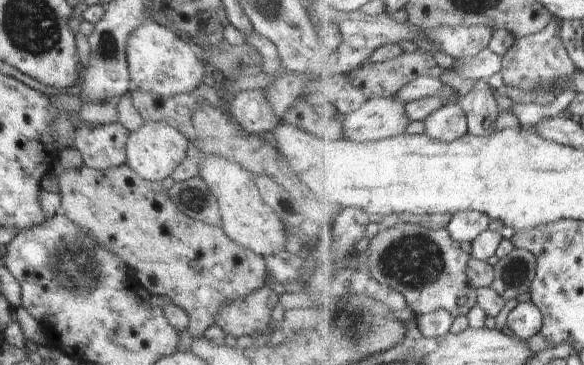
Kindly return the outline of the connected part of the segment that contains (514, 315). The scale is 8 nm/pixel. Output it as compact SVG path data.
M520 303L508 317L509 327L516 336L524 339L532 338L534 334L542 332L545 325L545 315L541 307L531 303Z

